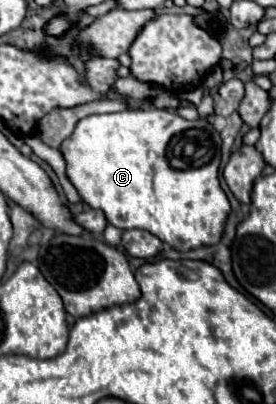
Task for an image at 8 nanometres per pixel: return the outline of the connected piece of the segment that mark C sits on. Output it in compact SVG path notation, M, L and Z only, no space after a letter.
M157 108L95 114L77 122L75 132L63 140L61 154L67 162L67 176L81 200L91 208L101 210L109 224L121 230L147 230L181 252L219 242L231 206L217 178L221 138L207 120L189 122L177 112Z

